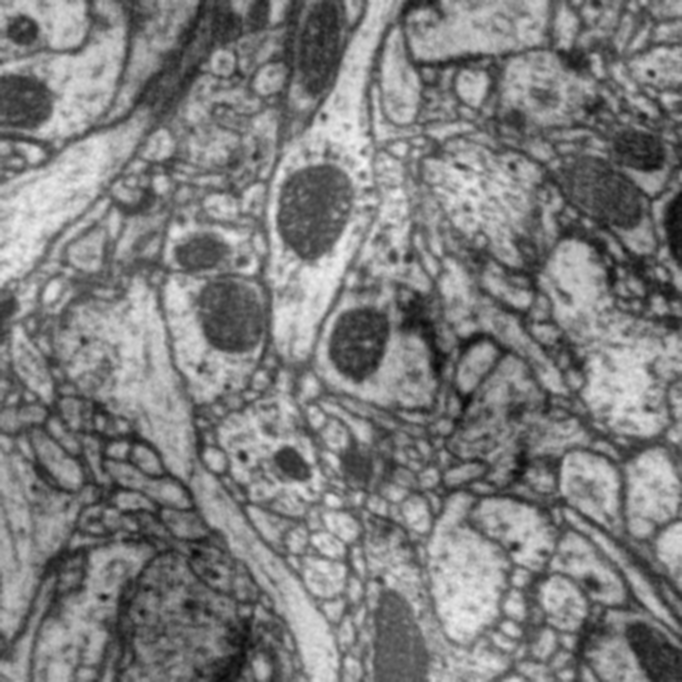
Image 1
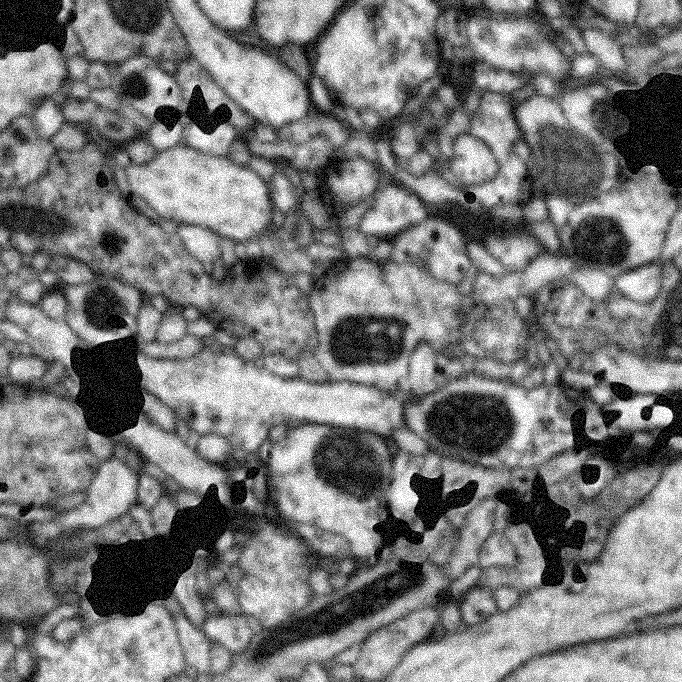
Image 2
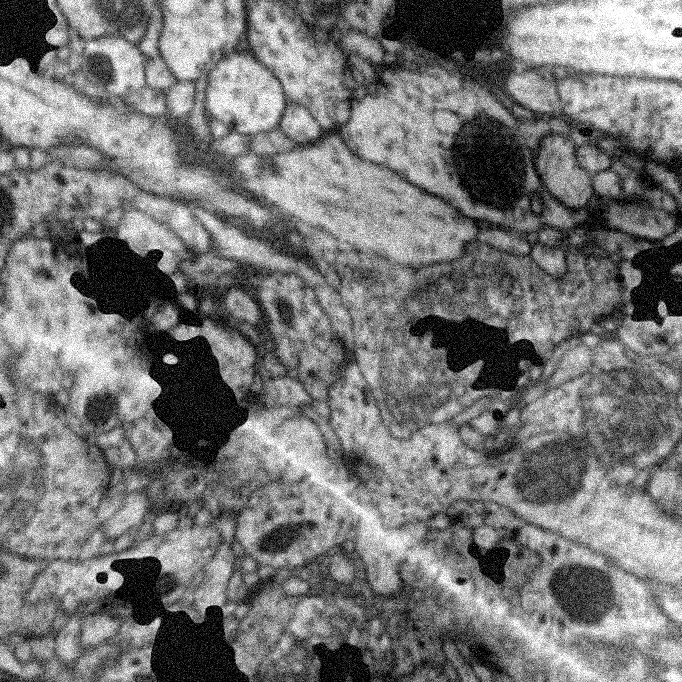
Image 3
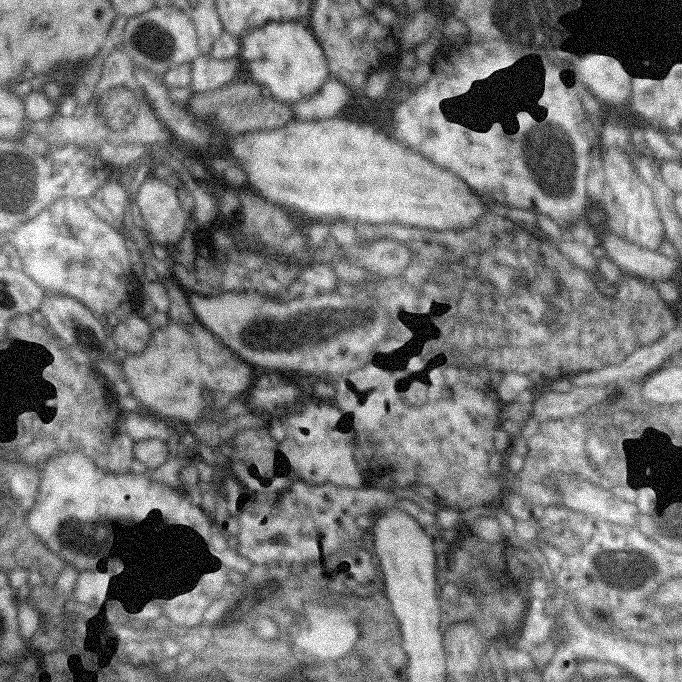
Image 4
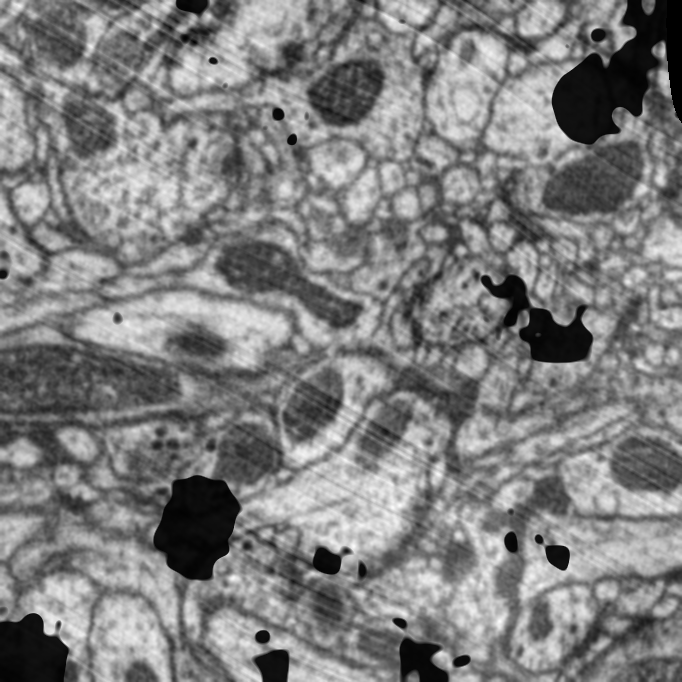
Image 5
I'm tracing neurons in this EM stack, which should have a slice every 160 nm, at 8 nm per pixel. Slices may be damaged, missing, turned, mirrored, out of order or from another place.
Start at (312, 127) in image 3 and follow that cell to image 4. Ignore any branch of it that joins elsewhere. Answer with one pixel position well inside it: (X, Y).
(333, 99)

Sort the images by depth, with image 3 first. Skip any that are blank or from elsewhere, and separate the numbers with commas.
3, 4, 2, 1, 5

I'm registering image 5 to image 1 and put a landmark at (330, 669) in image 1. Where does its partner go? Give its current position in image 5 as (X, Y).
(634, 246)

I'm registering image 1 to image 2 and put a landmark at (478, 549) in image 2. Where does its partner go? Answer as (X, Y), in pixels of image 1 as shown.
(197, 181)

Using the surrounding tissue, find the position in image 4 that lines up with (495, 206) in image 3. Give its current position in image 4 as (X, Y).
(552, 205)

